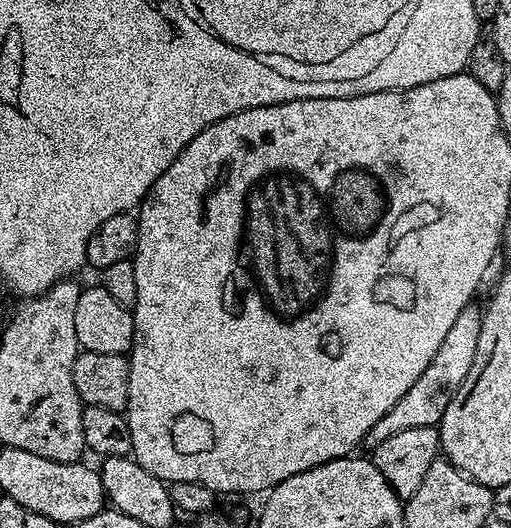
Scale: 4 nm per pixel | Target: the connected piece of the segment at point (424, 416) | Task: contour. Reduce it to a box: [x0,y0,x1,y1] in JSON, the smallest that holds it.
[362,305,483,449]

